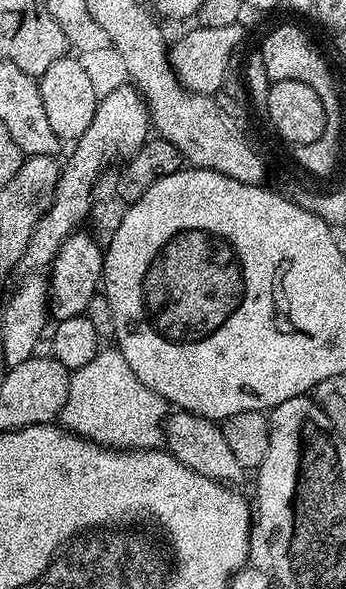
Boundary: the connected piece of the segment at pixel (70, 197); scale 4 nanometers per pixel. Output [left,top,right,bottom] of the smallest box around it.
[22,84,149,271]

